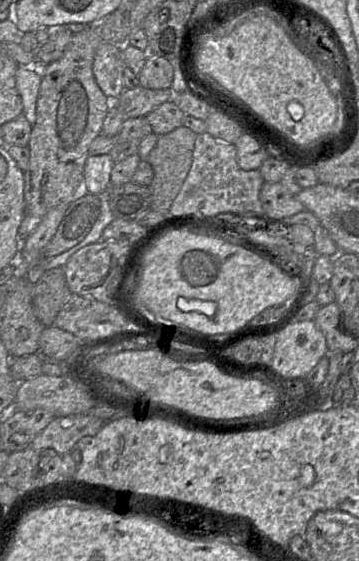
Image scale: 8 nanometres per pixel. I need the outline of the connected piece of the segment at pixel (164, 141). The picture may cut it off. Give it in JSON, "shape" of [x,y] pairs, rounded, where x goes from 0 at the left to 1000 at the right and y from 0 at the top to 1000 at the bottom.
{"shape":[[[513,223],[443,242],[435,260],[423,266],[409,283],[429,305],[429,316],[415,332],[421,374],[471,380],[471,373],[529,305],[546,246],[549,239]]]}

